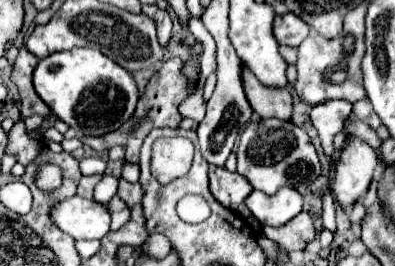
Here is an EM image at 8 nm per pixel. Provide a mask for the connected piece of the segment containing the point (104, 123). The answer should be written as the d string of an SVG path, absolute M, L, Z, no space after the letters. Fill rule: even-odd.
M70 49L42 59L34 71L40 99L72 129L82 135L104 135L128 121L138 103L134 77L96 49Z

